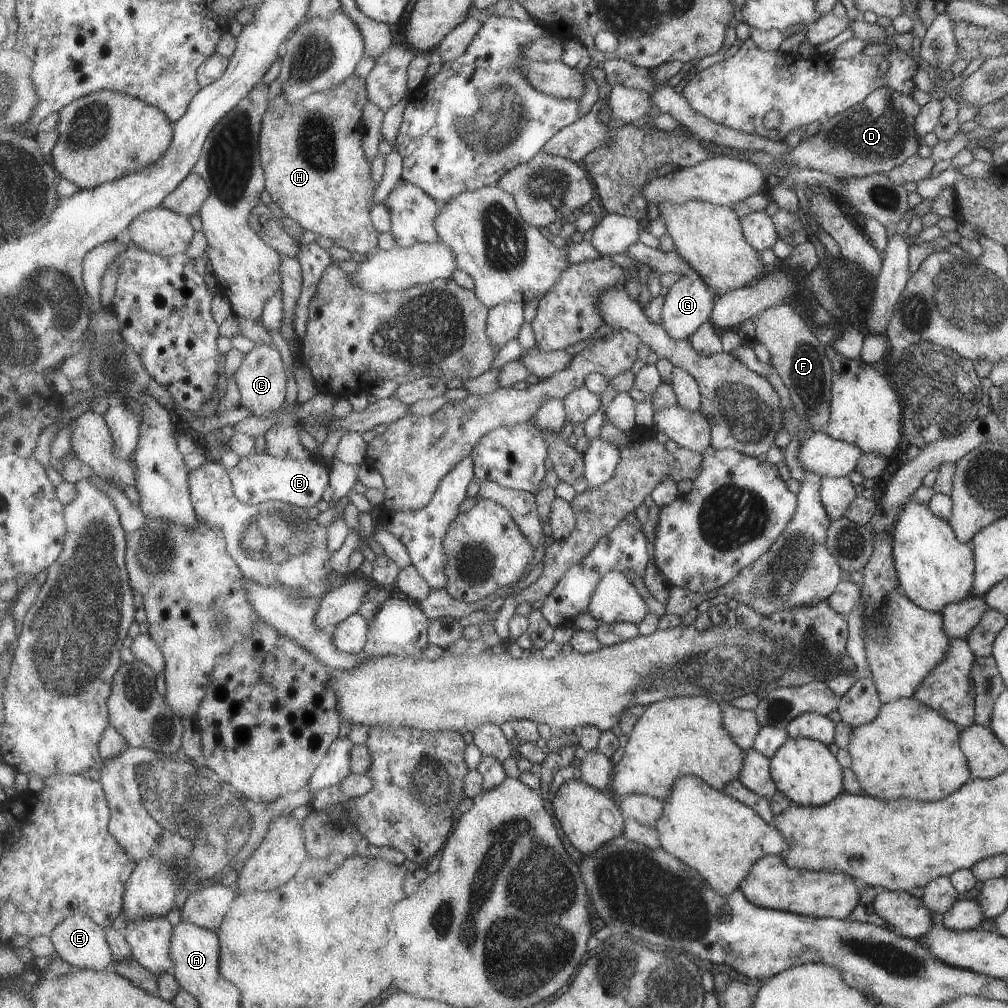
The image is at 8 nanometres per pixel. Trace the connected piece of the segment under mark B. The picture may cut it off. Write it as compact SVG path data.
M253 454L242 458L230 469L229 475L235 494L248 505L258 505L268 500L280 500L298 507L315 506L323 492L330 486L330 467L327 461L316 459L292 461L269 454Z

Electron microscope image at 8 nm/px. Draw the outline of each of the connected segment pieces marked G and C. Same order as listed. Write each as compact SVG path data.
M686 277L668 290L662 325L672 339L688 339L710 320L717 298L714 289Z
M255 345L241 361L235 372L235 380L241 394L240 404L254 416L264 419L270 418L273 412L276 414L282 412L285 398L287 398L289 378L287 378L283 356L274 345Z

